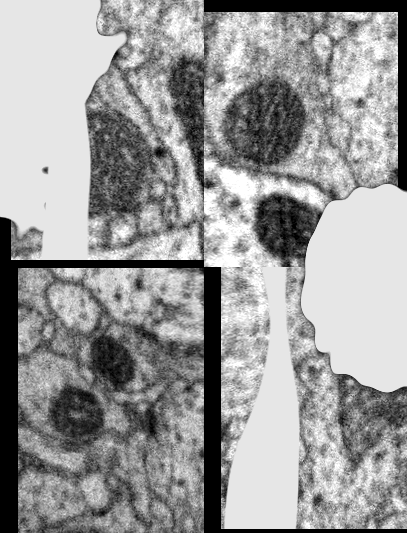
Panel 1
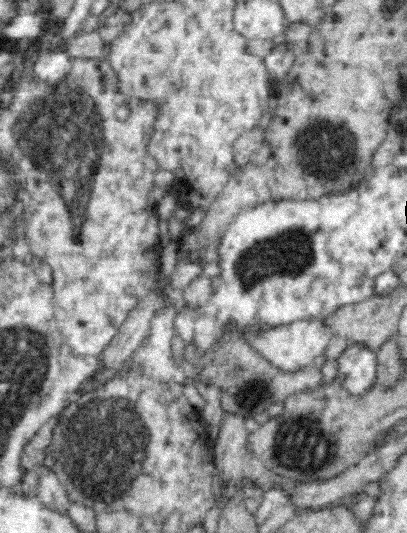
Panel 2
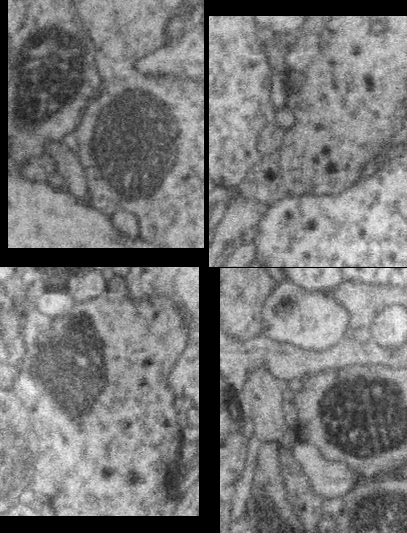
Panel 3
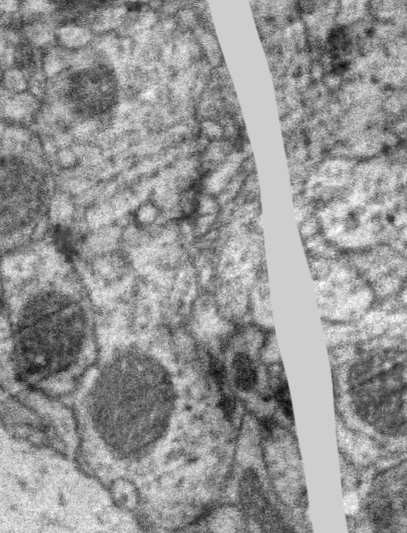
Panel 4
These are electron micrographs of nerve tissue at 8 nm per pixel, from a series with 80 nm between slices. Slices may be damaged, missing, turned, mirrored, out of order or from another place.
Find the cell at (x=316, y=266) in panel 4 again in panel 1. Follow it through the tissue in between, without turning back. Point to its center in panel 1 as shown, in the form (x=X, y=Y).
(x=78, y=309)

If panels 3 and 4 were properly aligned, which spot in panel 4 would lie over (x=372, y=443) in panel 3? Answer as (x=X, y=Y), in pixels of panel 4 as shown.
(x=399, y=420)

